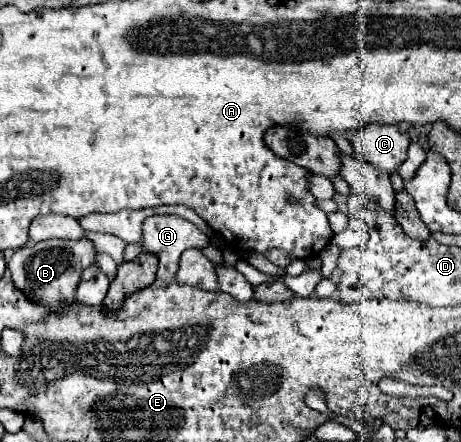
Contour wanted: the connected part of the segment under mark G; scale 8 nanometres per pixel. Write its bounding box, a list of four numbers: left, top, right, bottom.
[143,216,209,282]

